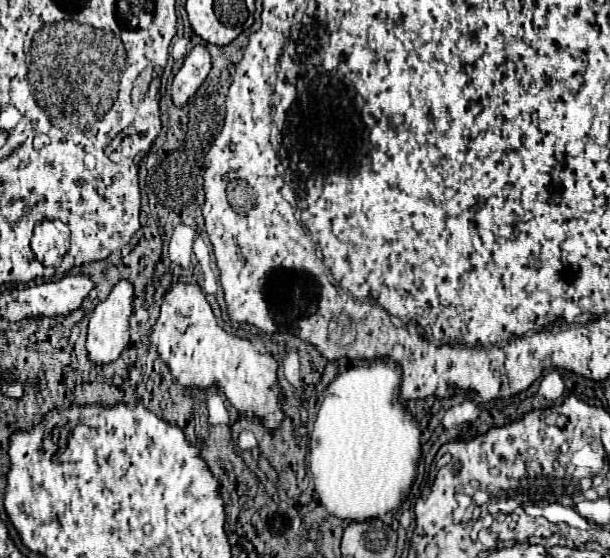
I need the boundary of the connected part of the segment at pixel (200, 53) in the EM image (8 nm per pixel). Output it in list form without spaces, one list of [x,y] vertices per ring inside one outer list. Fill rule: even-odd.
[[[196,45],[184,59],[180,71],[174,75],[172,81],[172,103],[182,107],[196,89],[204,83],[210,71],[210,53],[206,45]]]

